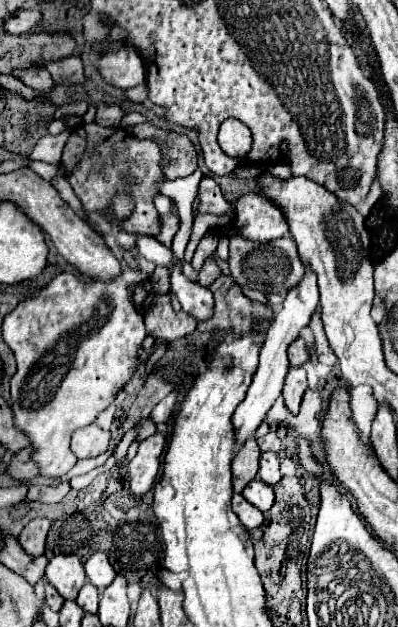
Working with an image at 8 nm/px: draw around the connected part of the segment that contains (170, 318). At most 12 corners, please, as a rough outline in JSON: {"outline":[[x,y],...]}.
{"outline":[[155,293],[145,329],[161,341],[185,339],[197,327],[175,313],[167,293]]}

